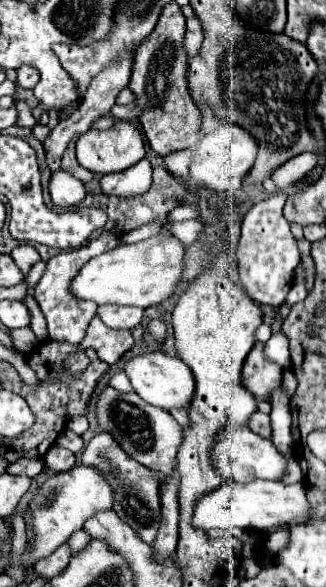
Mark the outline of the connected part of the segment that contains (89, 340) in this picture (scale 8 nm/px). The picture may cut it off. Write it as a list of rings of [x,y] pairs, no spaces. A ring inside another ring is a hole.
[[[95,315],[87,327],[87,335],[81,341],[81,349],[95,349],[99,359],[113,365],[119,357],[133,347],[133,333],[127,329],[111,329],[103,325],[103,321]]]

